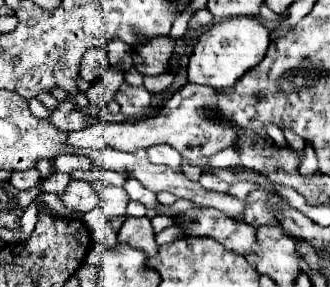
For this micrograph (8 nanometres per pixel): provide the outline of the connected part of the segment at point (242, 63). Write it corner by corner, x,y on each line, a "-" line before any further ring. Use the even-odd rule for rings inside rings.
228,18
210,26
196,42
194,52
188,60
188,82
204,84
216,90
234,86
252,66
256,66
270,44
270,30
258,18

